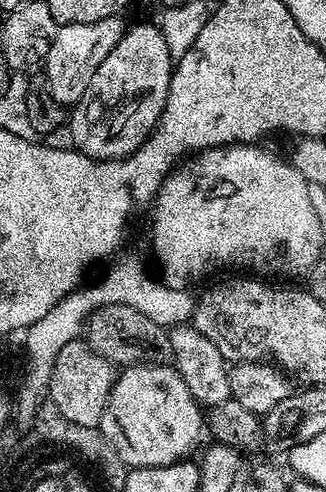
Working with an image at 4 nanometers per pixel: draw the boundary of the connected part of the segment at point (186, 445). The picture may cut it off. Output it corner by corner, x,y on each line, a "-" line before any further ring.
175,365
132,366
129,370
119,371
116,383
112,385
108,406
102,412
99,429
129,468
158,468
185,461
191,455
188,453
199,444
200,433
204,430
204,418
200,411
201,404
191,394

